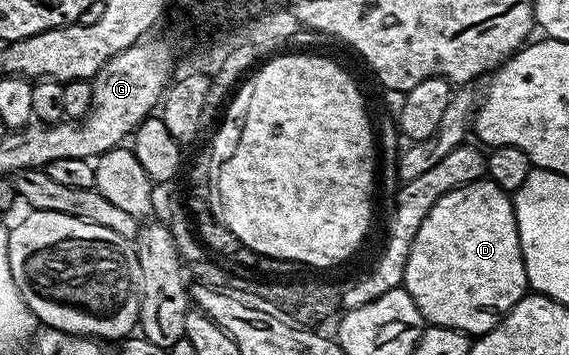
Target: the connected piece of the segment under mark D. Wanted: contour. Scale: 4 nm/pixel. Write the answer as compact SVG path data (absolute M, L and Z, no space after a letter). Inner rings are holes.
M483 180L464 184L440 196L440 200L432 204L432 212L424 216L424 224L420 224L416 240L412 240L402 286L431 326L447 326L471 336L487 334L496 328L504 315L528 293L524 256L511 195L501 190L495 182Z

